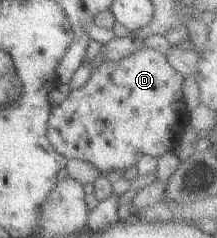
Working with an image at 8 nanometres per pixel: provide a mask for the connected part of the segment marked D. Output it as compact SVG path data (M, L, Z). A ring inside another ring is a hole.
M146 46L119 61L104 59L100 65L93 66L82 87L72 89L62 103L51 105L46 131L48 144L66 160L86 161L102 175L140 165L146 156L158 158L166 151L176 150L182 127L187 127L187 111L181 93L183 80L184 77L168 65L164 54Z

